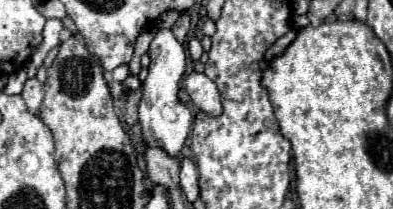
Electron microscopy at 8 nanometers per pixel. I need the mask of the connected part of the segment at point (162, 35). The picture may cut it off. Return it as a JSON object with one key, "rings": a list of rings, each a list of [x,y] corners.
{"rings":[[[159,30],[147,54],[151,58],[151,64],[149,64],[149,76],[141,88],[143,100],[139,102],[139,124],[141,124],[143,140],[149,146],[159,146],[165,152],[173,154],[175,158],[181,158],[181,148],[187,140],[193,122],[193,114],[177,98],[179,80],[185,74],[185,48],[175,38],[173,30]]]}

